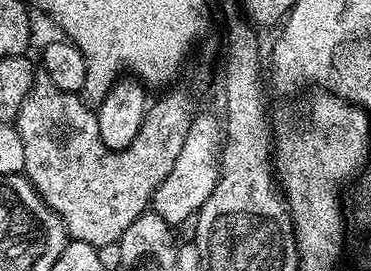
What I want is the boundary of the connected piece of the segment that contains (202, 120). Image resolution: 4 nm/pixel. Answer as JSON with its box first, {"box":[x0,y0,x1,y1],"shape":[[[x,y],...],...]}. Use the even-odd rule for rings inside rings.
{"box":[152,112,224,227],"shape":[[[199,112],[188,127],[188,139],[184,139],[184,151],[180,151],[180,156],[176,158],[176,167],[168,171],[164,183],[160,183],[154,192],[152,209],[160,215],[160,219],[172,227],[179,227],[204,207],[208,195],[212,195],[218,182],[223,144],[224,129],[219,118],[217,121],[216,118]]]}

